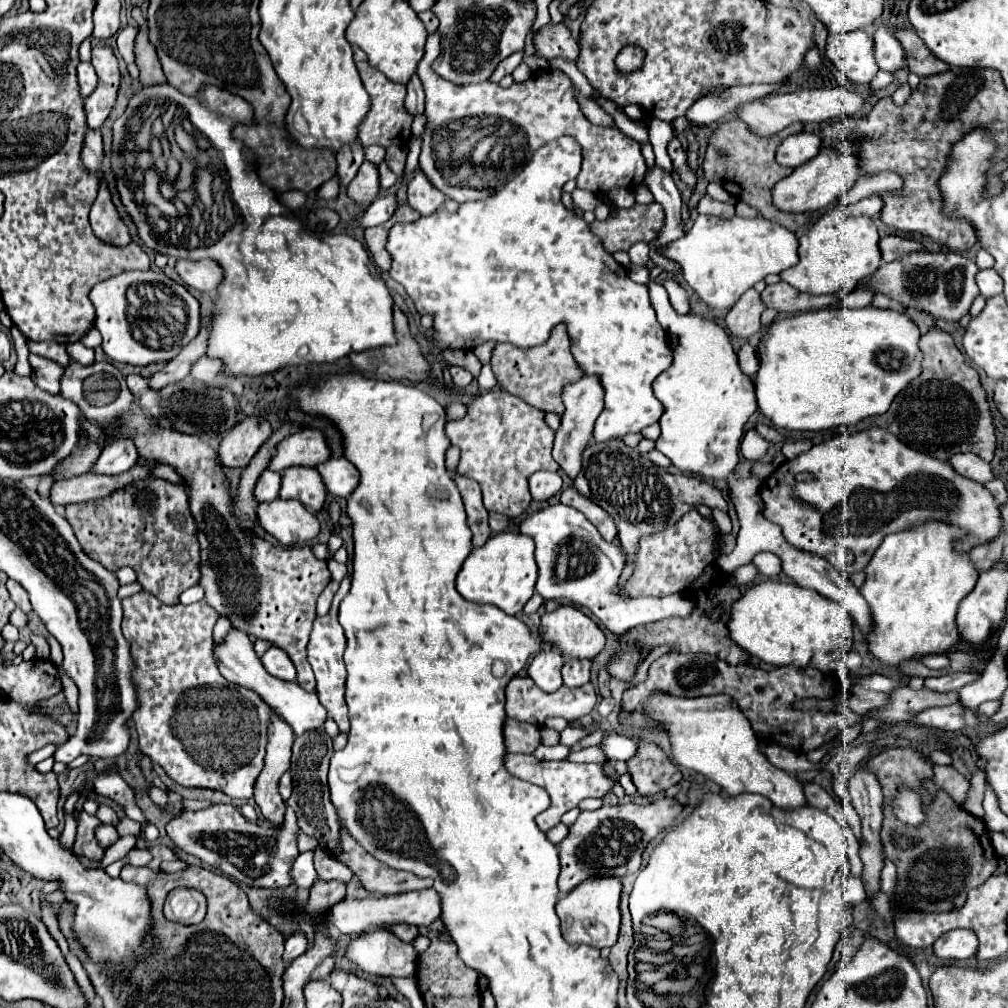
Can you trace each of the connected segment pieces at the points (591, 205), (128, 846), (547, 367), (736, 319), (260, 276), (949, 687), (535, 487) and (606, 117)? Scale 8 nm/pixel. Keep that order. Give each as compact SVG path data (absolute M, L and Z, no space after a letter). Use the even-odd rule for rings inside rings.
M575 189L571 193L575 207L579 207L581 211L595 211L595 207L599 205L599 197L591 191L583 191L583 189Z
M126 835L122 838L119 838L114 845L105 851L105 856L103 857L98 868L105 869L111 863L125 857L128 852L135 847L136 838L134 837L135 836L133 835Z
M565 323L557 325L549 339L539 345L539 347L529 347L529 349L519 349L511 343L499 343L493 351L491 357L491 367L493 373L497 377L497 385L507 393L515 393L519 399L523 399L525 403L529 403L531 407L539 409L539 411L553 411L553 413L563 413L563 387L569 383L579 381L585 371L579 369L579 365L575 363L571 349L569 349L569 335L567 335L567 327Z
M749 289L735 307L729 309L725 317L725 325L731 335L749 337L761 329L761 313L765 311L765 305L761 301L761 293L755 289Z
M165 83L165 85L154 85L154 87L142 87L139 92L131 97L125 113L115 121L112 128L113 153L111 153L111 167L113 167L113 171L115 171L117 177L119 177L117 189L119 189L119 193L121 193L123 205L127 207L129 215L133 217L133 221L135 221L135 225L137 225L137 229L139 229L139 235L141 235L141 239L145 241L145 245L151 247L151 249L157 251L157 253L175 255L175 257L179 257L179 259L205 259L205 257L211 257L211 259L219 261L219 263L223 265L223 269L225 269L225 279L223 279L223 283L219 285L219 301L215 303L215 309L213 309L215 323L213 323L213 331L211 331L211 337L209 337L209 349L207 349L207 355L209 355L209 357L219 357L219 359L225 363L225 371L223 371L221 377L225 377L225 375L261 375L261 373L269 373L269 371L275 371L275 369L285 367L285 365L299 365L299 363L333 363L333 361L337 361L337 359L341 359L341 357L347 357L349 353L355 353L355 351L365 351L365 349L375 349L375 347L385 347L385 345L395 343L395 333L393 333L393 331L395 331L395 323L393 323L393 297L391 297L391 293L389 293L389 289L387 289L387 285L385 285L385 279L383 279L381 273L377 271L377 267L371 263L371 259L367 259L367 249L365 249L357 239L353 239L353 237L349 237L349 235L329 235L329 237L321 239L321 237L313 237L313 235L305 233L305 231L301 229L299 221L277 201L275 193L259 181L259 177L257 177L257 165L251 161L249 149L247 149L247 147L243 149L243 145L231 137L231 127L237 125L237 123L251 123L251 117L253 117L253 113L251 113L251 107L249 107L247 101L243 101L241 97L237 97L237 95L233 95L233 93L227 93L227 91L219 89L219 87L211 87L211 85L209 85L209 87L205 87L197 97L187 97L187 95L181 95L181 93L179 93L175 87L171 87L169 83ZM157 99L174 101L183 107L183 111L187 113L189 121L195 125L195 129L197 129L201 135L205 135L215 149L219 149L219 151L223 153L223 163L225 163L225 169L227 169L227 173L229 173L231 199L221 199L219 205L207 207L207 209L203 211L203 233L199 233L199 247L197 247L197 249L185 249L185 247L167 245L167 243L161 243L161 239L159 239L157 235L153 235L153 231L151 231L151 227L149 227L149 223L147 223L145 213L141 211L141 207L139 207L137 201L135 201L135 193L133 193L131 187L129 187L129 177L127 177L125 167L123 167L123 161L121 161L121 149L123 149L123 143L125 143L125 137L127 137L127 120L129 120L129 115L133 115L136 112L136 108L142 104ZM303 347L307 347L307 353L305 353L305 355L301 355L301 349L303 349Z
M941 675L941 677L927 677L925 687L937 693L947 691L961 691L961 687L977 681L979 675Z
M539 471L539 473L533 473L529 477L529 491L531 491L531 497L535 501L547 501L551 499L553 495L557 495L561 491L561 477L559 473L551 473L551 471Z
M575 89L575 97L579 99L579 105L583 107L583 115L587 115L587 119L591 119L591 123L599 123L601 127L615 127L615 121L609 113L605 113L593 99L585 97L579 89Z

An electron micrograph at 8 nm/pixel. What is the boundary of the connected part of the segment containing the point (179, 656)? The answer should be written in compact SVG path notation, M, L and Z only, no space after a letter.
M139 591L123 599L123 635L131 645L135 659L135 675L131 677L137 689L137 709L131 715L141 751L159 763L165 773L183 787L213 789L231 799L251 799L255 781L263 769L267 735L269 735L269 705L253 691L231 685L217 669L213 659L211 631L217 621L215 609L205 601L191 605L165 605L147 591Z

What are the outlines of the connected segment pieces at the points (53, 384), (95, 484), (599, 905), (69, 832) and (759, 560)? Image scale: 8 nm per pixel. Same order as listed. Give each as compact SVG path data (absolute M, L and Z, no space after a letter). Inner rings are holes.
M29 355L29 363L33 367L35 383L51 395L59 395L59 381L65 369L59 367L59 363L51 363L51 359L43 359L41 355Z
M135 465L129 471L121 475L77 475L77 479L61 479L59 483L53 483L49 499L53 505L67 505L67 503L79 503L89 499L99 499L105 495L111 495L119 487L125 487L137 479L147 479L149 471L145 465Z
M595 877L595 879L589 879L587 883L581 883L573 891L569 891L565 897L561 897L557 903L557 913L561 917L563 937L571 943L587 943L587 945L597 947L597 949L613 947L617 943L619 929L621 929L619 903L621 903L621 879L619 877ZM585 919L597 919L605 927L605 937L593 939L587 933Z
M64 811L64 817L65 827L62 831L60 841L63 843L63 845L65 845L65 847L72 848L76 837L77 823L74 820L73 814L69 815Z
M755 555L753 565L765 577L773 577L773 575L781 573L781 561L775 555Z

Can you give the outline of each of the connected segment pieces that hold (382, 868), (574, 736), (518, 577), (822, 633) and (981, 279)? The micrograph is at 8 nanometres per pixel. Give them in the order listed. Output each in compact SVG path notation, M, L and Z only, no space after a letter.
M343 825L339 833L339 847L343 847L343 859L339 861L353 871L355 881L365 891L387 895L421 891L433 886L434 881L431 878L419 878L407 871L395 871L373 859L367 851L363 851L363 847L359 847L359 843L351 835L347 835L347 829Z
M569 725L569 727L565 727L563 731L561 731L561 743L565 743L565 745L575 745L575 743L579 743L581 739L585 739L585 737L589 737L589 731L587 729L583 729L583 727L575 727L575 725Z
M497 533L479 549L473 549L457 575L457 591L473 603L497 605L507 615L519 615L531 599L537 581L537 565L533 559L533 541L521 533Z
M777 581L751 585L741 599L731 605L727 633L745 653L759 657L765 663L795 667L808 665L823 673L831 673L830 670L838 665L838 657L847 655L853 645L851 617L839 603L799 585Z
M995 269L979 271L979 273L977 273L977 285L979 285L979 291L981 291L981 295L983 295L985 299L1003 293L1003 279L997 275Z

